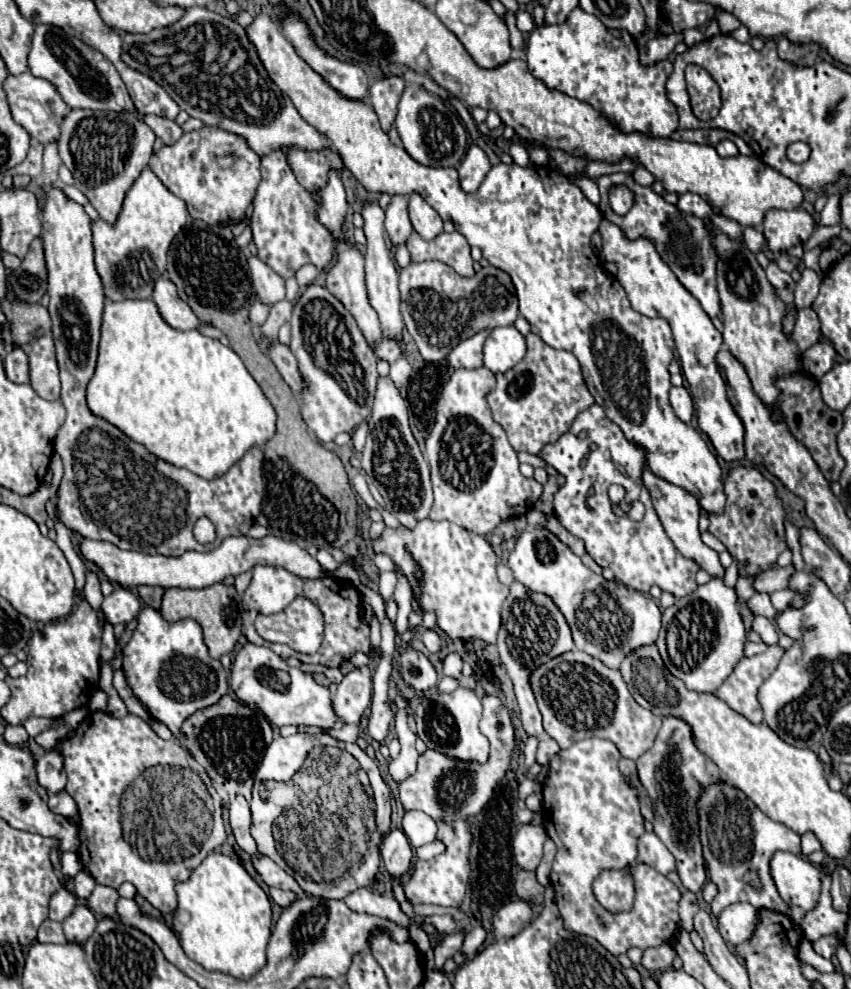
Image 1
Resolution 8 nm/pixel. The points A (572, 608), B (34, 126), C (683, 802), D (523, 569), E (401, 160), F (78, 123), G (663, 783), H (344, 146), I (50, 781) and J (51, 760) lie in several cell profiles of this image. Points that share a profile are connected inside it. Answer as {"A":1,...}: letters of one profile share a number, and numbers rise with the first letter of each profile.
{"A":1,"B":2,"C":3,"D":1,"E":4,"F":5,"G":3,"H":4,"I":6,"J":6}

